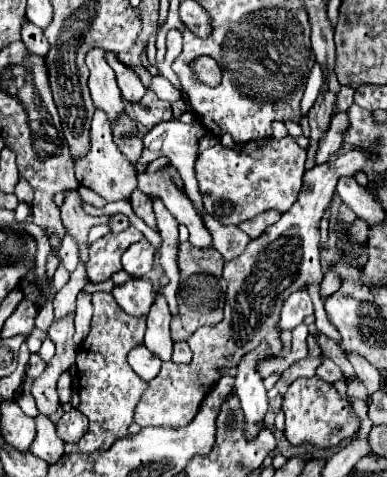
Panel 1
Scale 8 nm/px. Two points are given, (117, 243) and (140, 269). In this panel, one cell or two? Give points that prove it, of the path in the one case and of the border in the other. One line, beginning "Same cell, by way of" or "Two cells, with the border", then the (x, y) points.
Two cells, with the border (123, 269), (121, 263), (122, 254), (124, 254), (124, 252), (132, 244), (135, 244), (136, 242), (142, 240), (142, 238), (145, 238)

